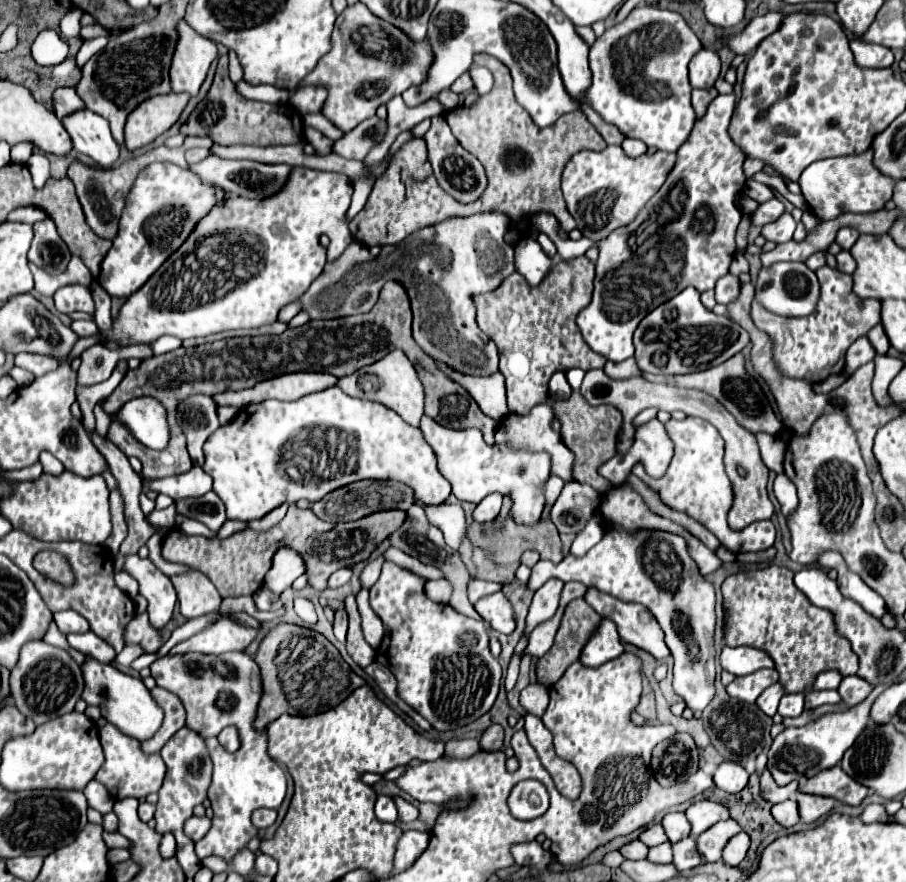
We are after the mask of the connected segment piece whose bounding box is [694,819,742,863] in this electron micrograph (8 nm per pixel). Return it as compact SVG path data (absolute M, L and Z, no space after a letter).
M726 819L722 823L716 823L714 827L706 829L702 835L696 835L696 847L698 853L702 853L704 861L722 861L722 847L728 843L730 837L734 837L736 833L740 833L740 825L734 819Z

